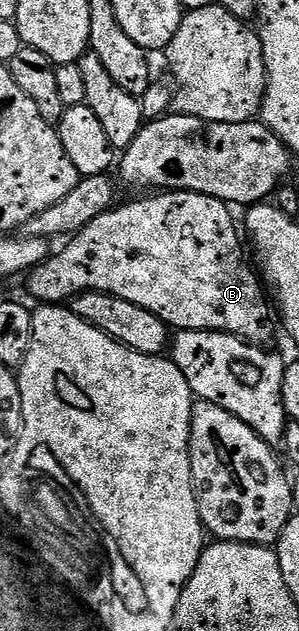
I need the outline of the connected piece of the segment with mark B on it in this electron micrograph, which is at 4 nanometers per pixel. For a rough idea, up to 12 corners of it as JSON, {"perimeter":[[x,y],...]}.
{"perimeter":[[228,202],[116,204],[26,274],[172,330],[271,337]]}

